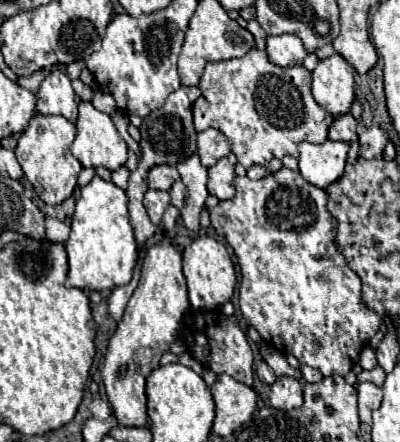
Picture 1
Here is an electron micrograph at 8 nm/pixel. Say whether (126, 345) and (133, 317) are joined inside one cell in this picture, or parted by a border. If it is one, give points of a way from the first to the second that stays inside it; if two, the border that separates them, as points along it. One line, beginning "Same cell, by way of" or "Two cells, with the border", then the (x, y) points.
Same cell, by way of (138, 331)

